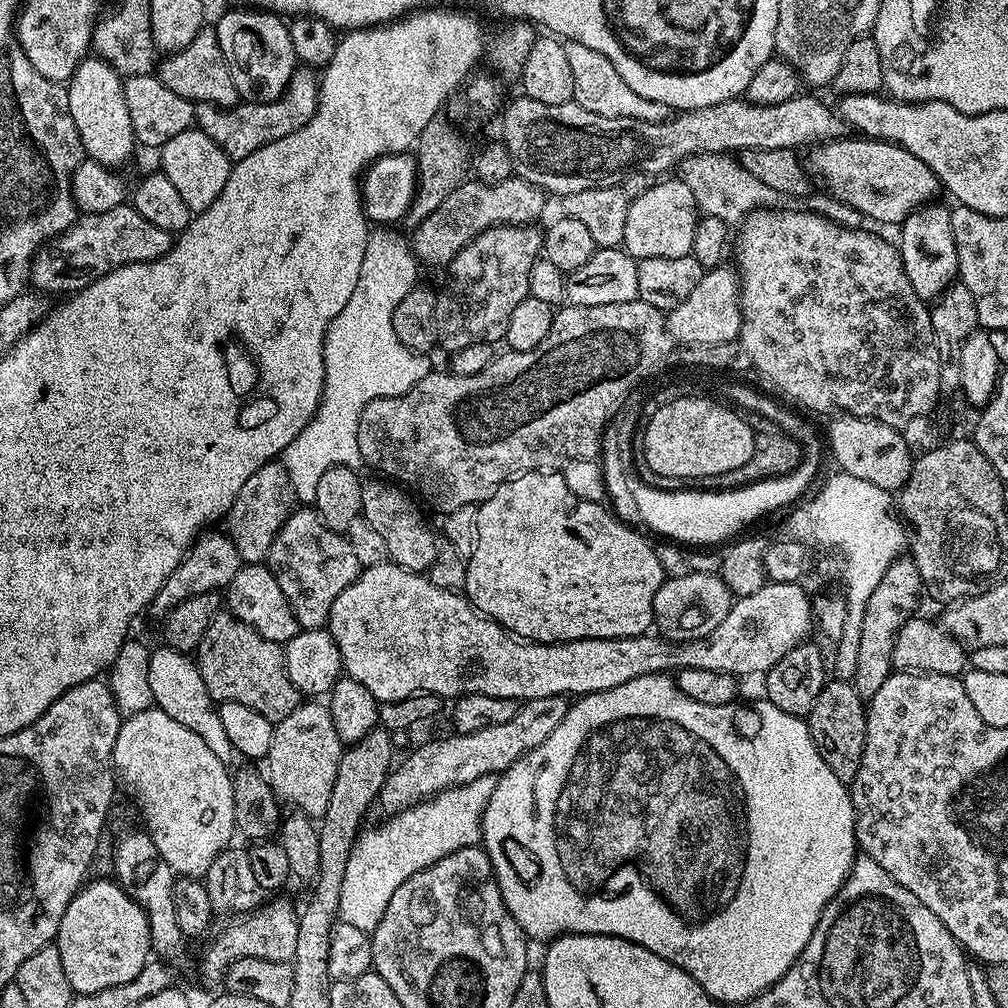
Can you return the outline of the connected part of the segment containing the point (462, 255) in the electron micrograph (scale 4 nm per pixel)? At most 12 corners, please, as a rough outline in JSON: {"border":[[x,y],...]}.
{"border":[[479,232],[447,264],[432,334],[448,354],[504,340],[544,238]]}

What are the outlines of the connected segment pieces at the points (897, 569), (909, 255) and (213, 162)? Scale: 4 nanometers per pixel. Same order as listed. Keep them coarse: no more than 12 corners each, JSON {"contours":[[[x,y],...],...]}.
{"contours":[[[898,558],[862,614],[850,683],[865,702],[893,671],[898,630],[917,611],[918,566]],[[914,209],[898,247],[914,294],[935,301],[960,271],[951,211]],[[195,126],[158,149],[193,214],[222,194],[233,161]]]}

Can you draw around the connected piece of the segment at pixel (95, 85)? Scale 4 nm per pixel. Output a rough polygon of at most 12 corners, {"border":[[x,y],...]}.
{"border":[[86,58],[66,84],[85,157],[119,169],[138,148],[124,80]]}

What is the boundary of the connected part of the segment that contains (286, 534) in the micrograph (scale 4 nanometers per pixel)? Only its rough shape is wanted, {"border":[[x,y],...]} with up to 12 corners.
{"border":[[312,506],[266,561],[301,629],[324,628],[360,576],[347,535]]}

